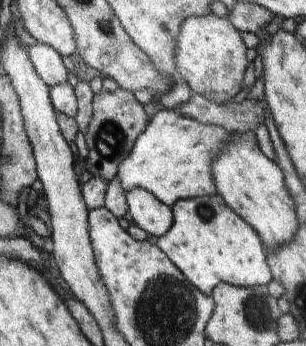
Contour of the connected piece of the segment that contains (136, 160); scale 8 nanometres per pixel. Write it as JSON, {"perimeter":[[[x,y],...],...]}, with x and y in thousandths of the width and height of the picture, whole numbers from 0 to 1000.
{"perimeter":[[[578,220],[569,234],[575,240],[556,263],[513,277],[542,315],[520,318],[474,379],[448,393],[422,451],[389,474],[379,506],[408,558],[435,543],[467,543],[559,601],[592,575],[709,564],[690,474],[722,445],[732,413],[755,405],[758,387],[722,364],[663,361],[559,318],[624,283],[624,257],[605,228]]]}

